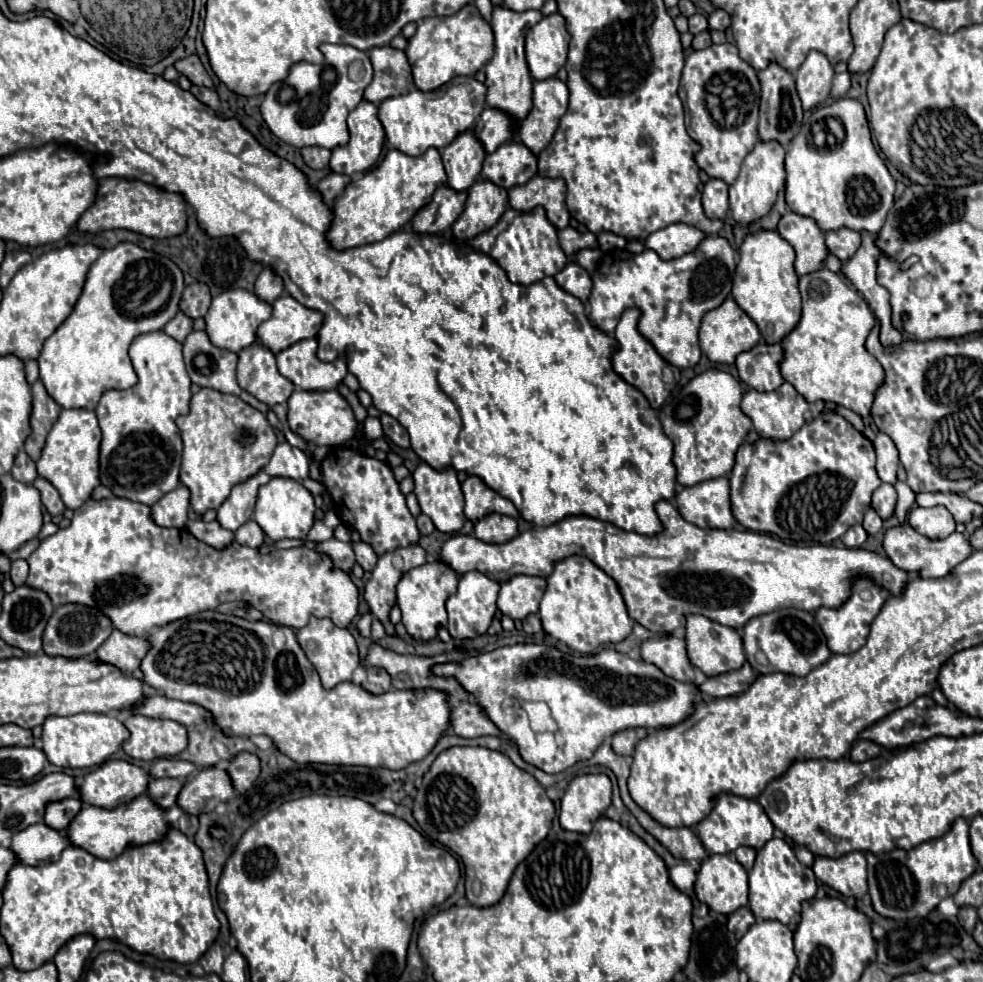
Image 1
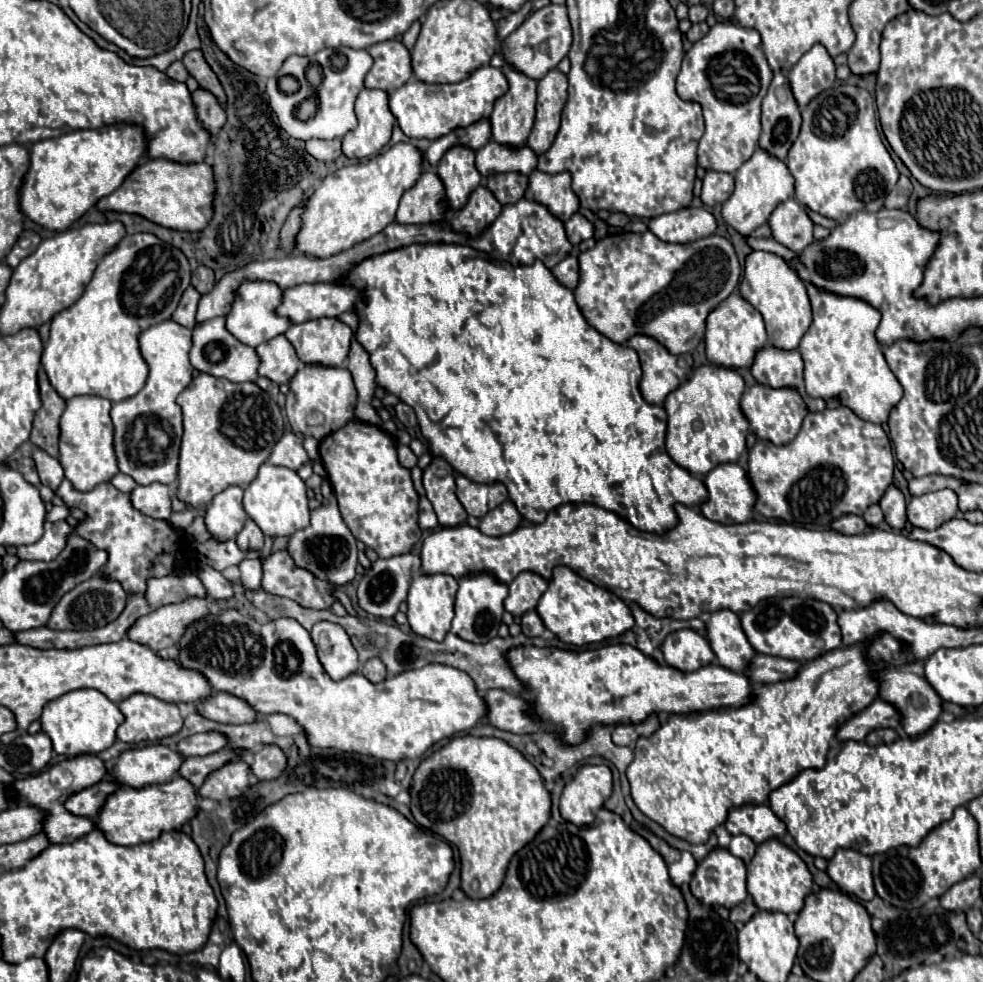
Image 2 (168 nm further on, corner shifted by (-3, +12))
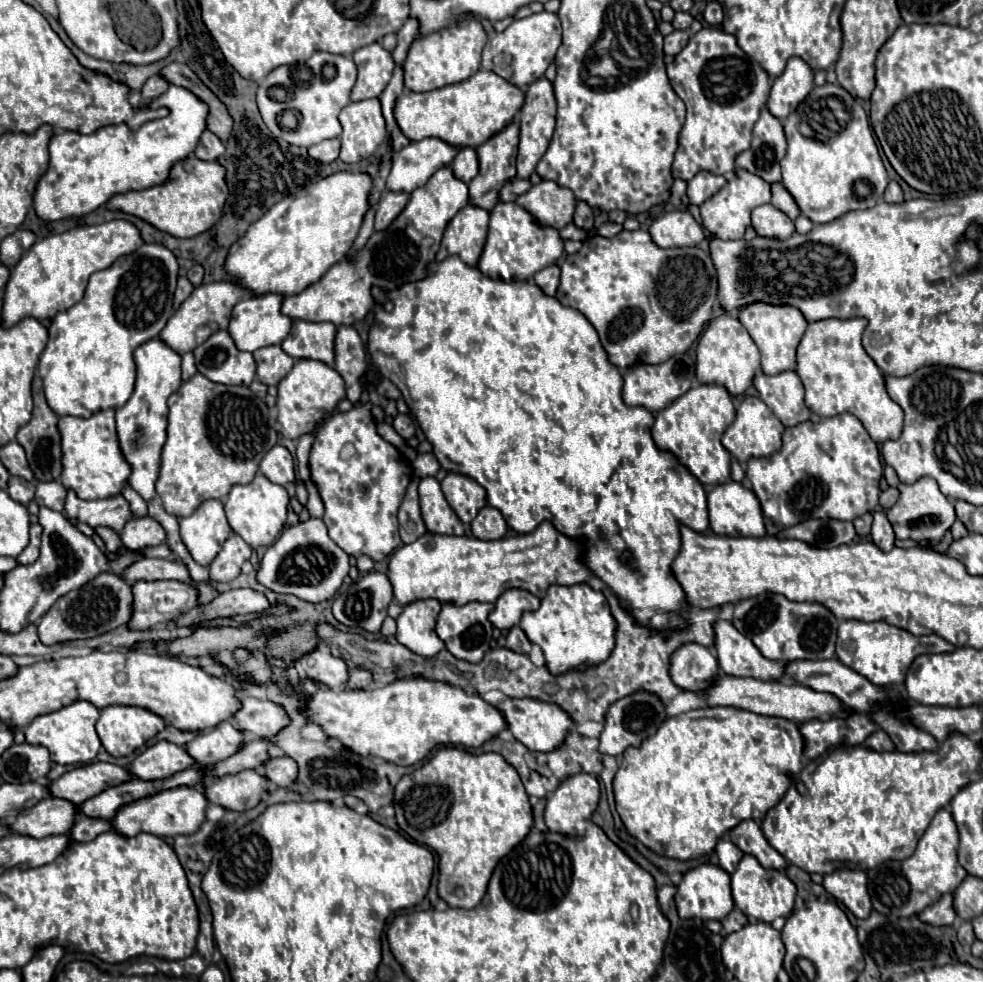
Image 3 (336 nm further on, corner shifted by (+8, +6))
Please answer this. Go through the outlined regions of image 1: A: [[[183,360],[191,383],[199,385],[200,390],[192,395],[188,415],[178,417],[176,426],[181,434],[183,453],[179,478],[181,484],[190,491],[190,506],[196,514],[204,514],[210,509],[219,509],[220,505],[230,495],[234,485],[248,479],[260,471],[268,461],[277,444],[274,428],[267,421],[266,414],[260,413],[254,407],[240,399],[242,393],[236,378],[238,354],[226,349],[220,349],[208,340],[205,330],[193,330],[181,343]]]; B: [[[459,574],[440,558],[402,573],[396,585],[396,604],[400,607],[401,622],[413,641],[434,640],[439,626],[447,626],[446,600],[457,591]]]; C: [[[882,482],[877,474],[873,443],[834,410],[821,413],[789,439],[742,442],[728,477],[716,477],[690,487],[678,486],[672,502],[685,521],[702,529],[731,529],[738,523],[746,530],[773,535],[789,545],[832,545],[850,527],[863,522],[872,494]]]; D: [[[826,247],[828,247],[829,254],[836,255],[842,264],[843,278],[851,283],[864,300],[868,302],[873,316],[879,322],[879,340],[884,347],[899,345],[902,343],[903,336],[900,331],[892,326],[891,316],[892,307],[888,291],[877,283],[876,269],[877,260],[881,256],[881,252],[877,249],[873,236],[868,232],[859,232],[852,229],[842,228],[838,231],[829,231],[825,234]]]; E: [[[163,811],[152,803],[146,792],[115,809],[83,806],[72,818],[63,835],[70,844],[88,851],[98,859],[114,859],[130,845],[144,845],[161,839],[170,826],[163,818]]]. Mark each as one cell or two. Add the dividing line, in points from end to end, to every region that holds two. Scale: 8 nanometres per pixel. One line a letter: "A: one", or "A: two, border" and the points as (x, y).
A: two, border (200, 388), (214, 388), (220, 392), (239, 396)
B: one
C: two, border (728, 477), (730, 510), (731, 515), (737, 522)
D: two, border (861, 232), (861, 244), (853, 255), (843, 263)
E: one

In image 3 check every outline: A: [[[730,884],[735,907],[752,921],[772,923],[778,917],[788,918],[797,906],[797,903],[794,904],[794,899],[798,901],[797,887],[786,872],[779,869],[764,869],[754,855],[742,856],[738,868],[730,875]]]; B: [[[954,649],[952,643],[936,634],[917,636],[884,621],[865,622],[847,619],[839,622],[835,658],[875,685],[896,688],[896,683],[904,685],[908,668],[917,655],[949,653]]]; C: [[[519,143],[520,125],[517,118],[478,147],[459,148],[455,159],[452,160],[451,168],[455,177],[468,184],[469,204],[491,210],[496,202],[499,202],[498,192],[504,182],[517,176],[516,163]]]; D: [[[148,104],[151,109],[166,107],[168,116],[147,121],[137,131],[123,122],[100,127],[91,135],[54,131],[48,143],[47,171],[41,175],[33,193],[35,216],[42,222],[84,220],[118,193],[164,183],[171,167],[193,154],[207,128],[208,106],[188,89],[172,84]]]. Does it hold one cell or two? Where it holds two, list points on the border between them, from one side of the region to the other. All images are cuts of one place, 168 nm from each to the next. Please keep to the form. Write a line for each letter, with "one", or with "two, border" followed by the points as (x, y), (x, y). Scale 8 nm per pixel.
A: one
B: one
C: two, border (476, 148), (478, 170), (468, 184)
D: one

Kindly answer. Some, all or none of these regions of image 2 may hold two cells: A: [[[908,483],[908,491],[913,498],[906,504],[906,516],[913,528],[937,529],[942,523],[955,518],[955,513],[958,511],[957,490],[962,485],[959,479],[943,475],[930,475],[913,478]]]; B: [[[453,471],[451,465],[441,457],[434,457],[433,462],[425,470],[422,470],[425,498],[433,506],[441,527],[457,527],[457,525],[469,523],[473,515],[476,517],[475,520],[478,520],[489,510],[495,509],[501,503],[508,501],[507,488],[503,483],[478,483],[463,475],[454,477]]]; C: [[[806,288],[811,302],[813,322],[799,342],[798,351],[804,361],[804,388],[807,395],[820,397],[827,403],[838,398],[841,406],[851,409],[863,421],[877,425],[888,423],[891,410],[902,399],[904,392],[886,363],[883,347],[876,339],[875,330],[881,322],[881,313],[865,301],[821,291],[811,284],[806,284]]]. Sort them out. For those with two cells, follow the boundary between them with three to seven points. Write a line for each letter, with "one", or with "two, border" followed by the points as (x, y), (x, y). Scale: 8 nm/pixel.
A: two, border (956, 491), (945, 487), (913, 496)
B: two, border (456, 477), (455, 494), (469, 518)
C: one

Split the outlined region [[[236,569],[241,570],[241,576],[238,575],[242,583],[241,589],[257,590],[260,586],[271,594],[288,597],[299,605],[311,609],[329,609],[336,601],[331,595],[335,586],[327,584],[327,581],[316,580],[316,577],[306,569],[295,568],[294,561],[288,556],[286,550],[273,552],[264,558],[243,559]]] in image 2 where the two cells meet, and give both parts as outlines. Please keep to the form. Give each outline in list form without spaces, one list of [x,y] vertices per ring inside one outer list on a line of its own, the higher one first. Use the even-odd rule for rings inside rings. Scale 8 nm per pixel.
[[[286,550],[262,558],[261,588],[279,597],[288,597],[303,607],[329,609],[336,601],[331,595],[335,586],[316,580],[306,569],[295,568]]]
[[[262,558],[243,559],[236,569],[237,571],[241,570],[241,576],[238,575],[240,583],[242,583],[241,589],[257,590],[261,586],[263,577]]]

